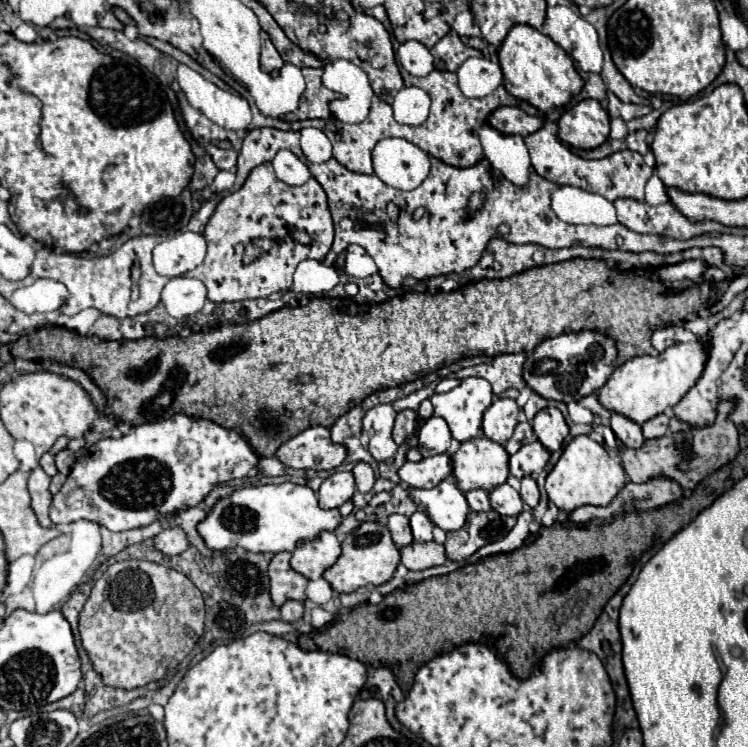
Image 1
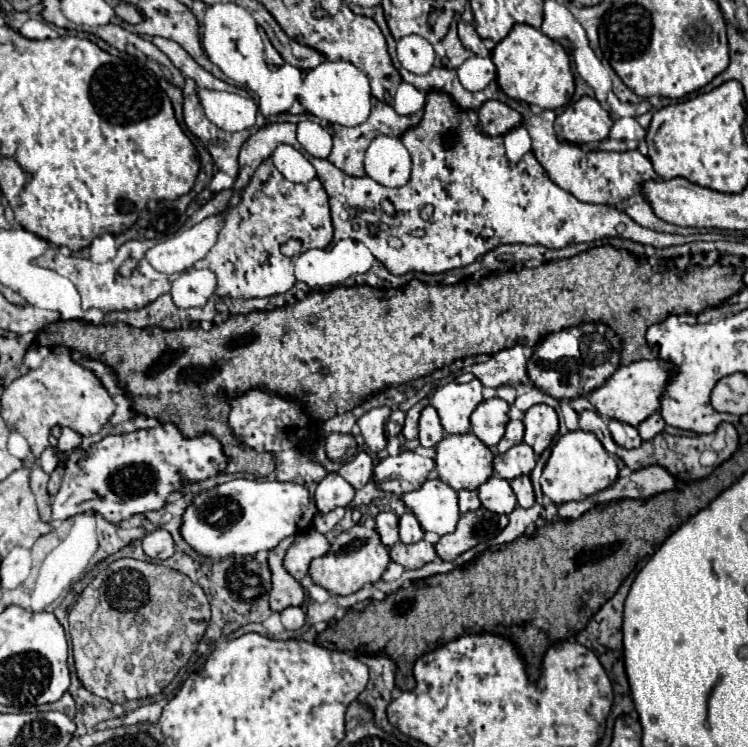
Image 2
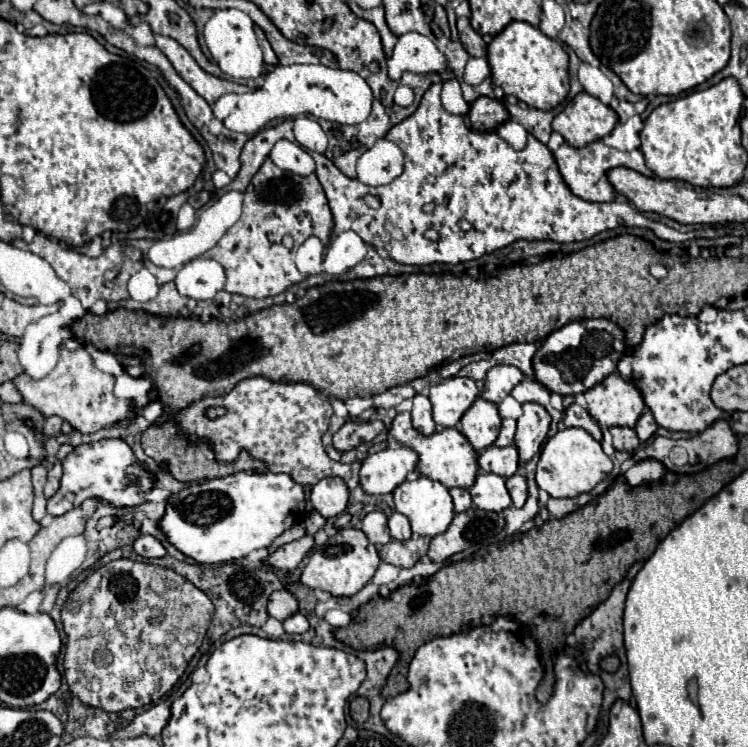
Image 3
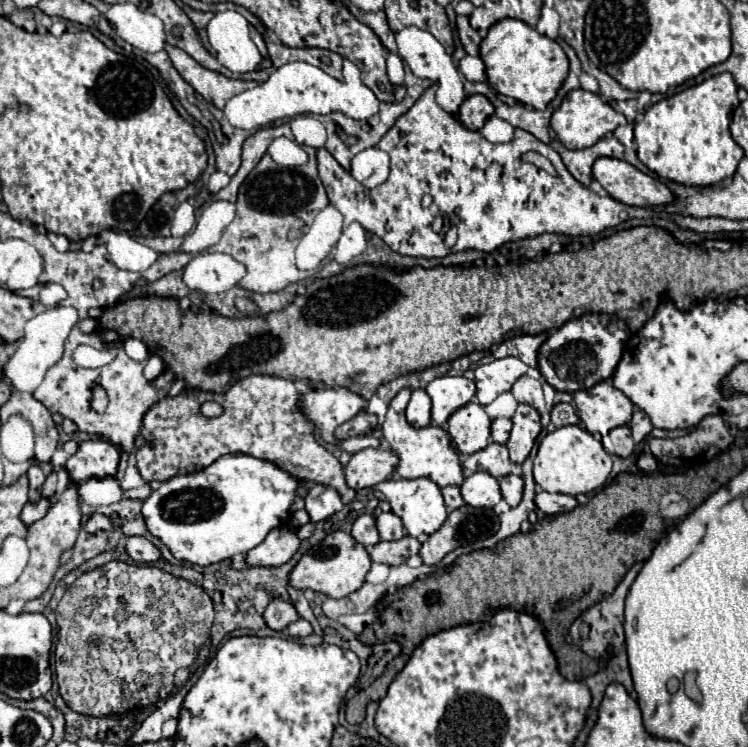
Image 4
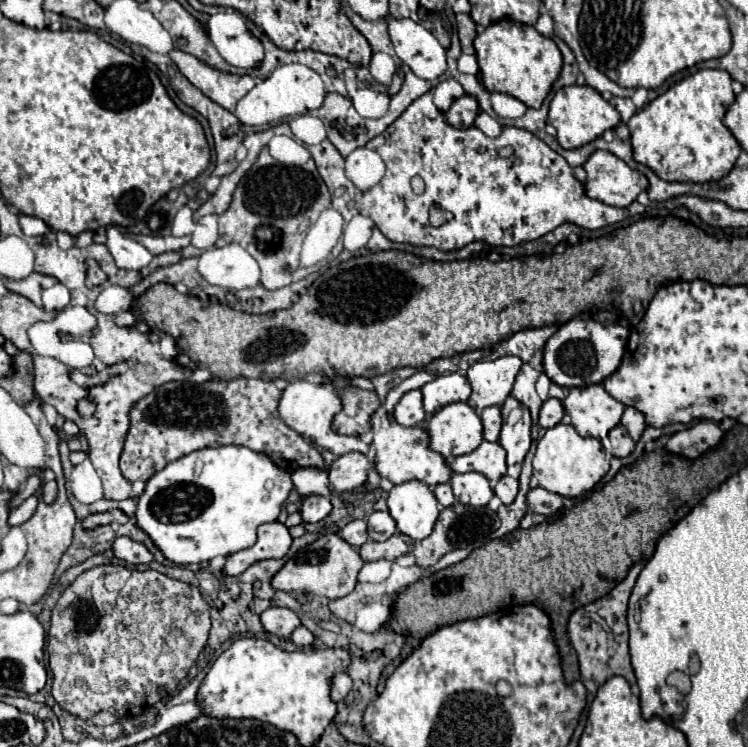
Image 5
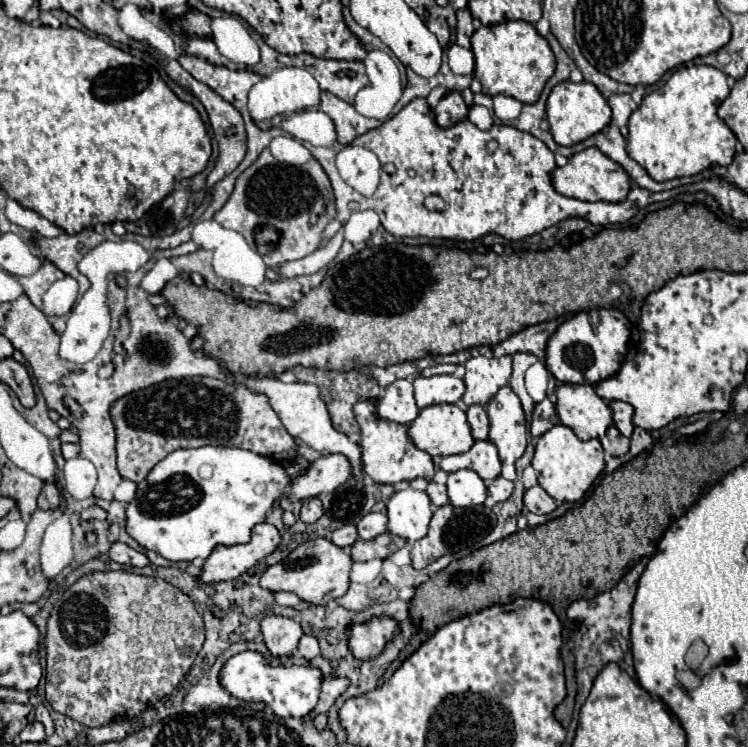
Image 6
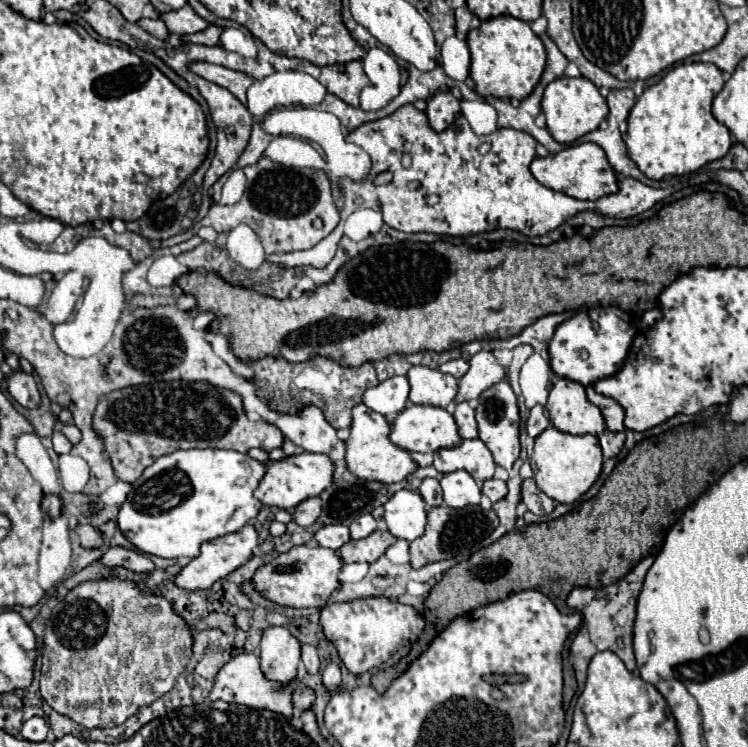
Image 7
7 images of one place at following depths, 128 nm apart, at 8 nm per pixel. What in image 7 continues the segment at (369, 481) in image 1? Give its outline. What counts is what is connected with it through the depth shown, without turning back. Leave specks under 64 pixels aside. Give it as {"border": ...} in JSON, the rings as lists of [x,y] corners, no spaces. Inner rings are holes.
{"border":[[[154,382],[110,392],[100,400],[92,424],[104,440],[116,478],[130,484],[136,482],[144,468],[152,466],[156,458],[180,448],[210,446],[238,452],[262,448],[272,452],[284,444],[284,436],[274,424],[266,420],[254,422],[246,416],[240,394],[208,382]]]}

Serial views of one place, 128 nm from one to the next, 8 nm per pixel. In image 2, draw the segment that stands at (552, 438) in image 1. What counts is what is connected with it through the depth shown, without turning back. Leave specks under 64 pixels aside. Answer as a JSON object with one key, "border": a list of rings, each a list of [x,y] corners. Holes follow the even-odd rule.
{"border":[[[546,404],[532,406],[524,418],[524,426],[524,442],[528,442],[536,454],[542,454],[552,444],[560,428],[556,410]]]}

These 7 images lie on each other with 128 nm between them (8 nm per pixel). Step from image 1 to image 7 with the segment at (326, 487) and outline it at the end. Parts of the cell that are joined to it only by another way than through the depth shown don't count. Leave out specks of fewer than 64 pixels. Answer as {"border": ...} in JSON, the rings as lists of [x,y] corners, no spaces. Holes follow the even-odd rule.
{"border":[[[308,498],[304,502],[300,502],[296,506],[296,514],[294,514],[294,520],[300,524],[300,526],[312,526],[318,516],[322,512],[322,504],[320,504],[320,498]]]}

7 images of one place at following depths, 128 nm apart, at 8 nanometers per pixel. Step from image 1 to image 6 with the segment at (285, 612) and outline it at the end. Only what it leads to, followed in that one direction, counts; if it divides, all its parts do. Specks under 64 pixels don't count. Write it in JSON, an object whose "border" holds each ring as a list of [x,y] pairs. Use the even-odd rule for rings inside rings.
{"border":[[[304,634],[304,636],[300,638],[300,642],[298,642],[298,652],[300,652],[300,656],[304,656],[306,660],[312,660],[314,656],[320,654],[318,640],[316,640],[314,636],[310,636],[310,634]]]}

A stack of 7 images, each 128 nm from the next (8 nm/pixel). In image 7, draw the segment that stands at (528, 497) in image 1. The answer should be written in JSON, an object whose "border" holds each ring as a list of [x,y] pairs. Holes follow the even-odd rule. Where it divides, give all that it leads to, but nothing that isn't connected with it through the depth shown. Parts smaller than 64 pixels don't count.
{"border":[[[490,478],[490,480],[486,480],[486,482],[482,484],[482,494],[488,496],[492,502],[502,500],[502,498],[506,496],[506,492],[508,492],[508,486],[506,486],[506,482],[502,482],[502,480]]]}

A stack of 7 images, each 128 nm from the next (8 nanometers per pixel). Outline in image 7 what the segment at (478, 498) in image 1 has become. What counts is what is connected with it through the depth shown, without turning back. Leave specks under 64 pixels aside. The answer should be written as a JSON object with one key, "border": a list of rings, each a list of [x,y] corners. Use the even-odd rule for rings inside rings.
{"border":[[[424,478],[424,482],[420,484],[418,492],[422,494],[424,502],[432,508],[432,506],[440,506],[444,500],[442,500],[442,488],[440,488],[440,482],[434,480],[434,478]]]}

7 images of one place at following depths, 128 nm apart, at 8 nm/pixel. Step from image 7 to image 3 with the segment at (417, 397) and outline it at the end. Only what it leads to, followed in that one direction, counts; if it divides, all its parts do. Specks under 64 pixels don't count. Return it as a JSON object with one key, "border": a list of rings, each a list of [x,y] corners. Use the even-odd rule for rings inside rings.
{"border":[[[454,376],[430,386],[428,398],[434,408],[434,422],[444,428],[456,426],[478,396],[480,390],[472,378]]]}

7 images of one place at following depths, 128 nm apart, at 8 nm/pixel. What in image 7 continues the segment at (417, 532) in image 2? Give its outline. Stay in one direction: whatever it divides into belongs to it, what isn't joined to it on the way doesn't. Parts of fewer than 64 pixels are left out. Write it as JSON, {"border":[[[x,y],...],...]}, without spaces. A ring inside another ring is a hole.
{"border":[[[372,514],[358,516],[358,518],[350,524],[350,536],[352,536],[354,540],[368,538],[374,530],[376,530],[376,520],[374,520],[374,516],[372,516]]]}

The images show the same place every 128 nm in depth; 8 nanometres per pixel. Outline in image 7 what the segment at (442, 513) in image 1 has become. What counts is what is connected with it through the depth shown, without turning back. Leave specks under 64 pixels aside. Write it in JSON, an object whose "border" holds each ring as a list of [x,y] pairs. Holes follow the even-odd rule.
{"border":[[[398,490],[384,504],[384,522],[396,538],[416,540],[424,534],[426,504],[416,490]]]}

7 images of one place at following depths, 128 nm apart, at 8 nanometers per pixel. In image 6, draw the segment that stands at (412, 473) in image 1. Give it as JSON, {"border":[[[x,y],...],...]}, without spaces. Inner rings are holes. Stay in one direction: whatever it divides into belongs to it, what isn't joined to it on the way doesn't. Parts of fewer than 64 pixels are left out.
{"border":[[[326,454],[312,462],[306,474],[294,478],[292,500],[308,500],[318,494],[334,492],[352,478],[352,464],[344,454]]]}

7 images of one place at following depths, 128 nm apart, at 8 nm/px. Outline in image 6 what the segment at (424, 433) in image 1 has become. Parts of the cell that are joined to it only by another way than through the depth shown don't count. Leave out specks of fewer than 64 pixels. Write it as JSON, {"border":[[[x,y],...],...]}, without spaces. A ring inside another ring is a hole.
{"border":[[[396,380],[386,388],[386,394],[376,402],[378,416],[398,422],[410,424],[420,414],[416,400],[412,396],[412,382],[410,380]]]}

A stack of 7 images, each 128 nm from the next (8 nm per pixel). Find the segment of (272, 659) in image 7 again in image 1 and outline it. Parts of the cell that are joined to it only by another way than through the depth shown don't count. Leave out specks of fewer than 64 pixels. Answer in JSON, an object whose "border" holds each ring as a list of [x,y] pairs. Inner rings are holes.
{"border":[[[280,552],[270,562],[270,570],[268,570],[270,594],[276,606],[282,606],[286,600],[298,600],[298,602],[306,600],[304,590],[306,590],[308,578],[292,570],[290,556],[292,556],[290,552]]]}

